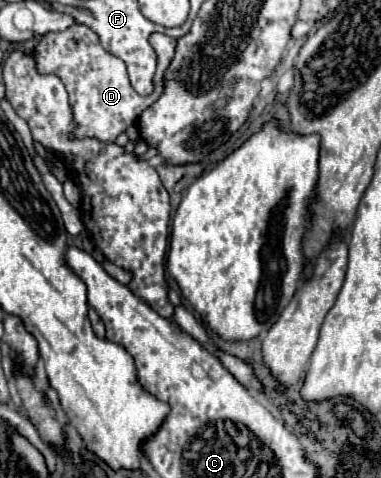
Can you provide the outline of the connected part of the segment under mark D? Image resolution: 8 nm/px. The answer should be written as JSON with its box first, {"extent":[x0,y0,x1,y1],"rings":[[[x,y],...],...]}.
{"extent":[33,24,177,142],"rings":[[[75,24],[63,32],[49,32],[41,38],[41,42],[33,50],[37,70],[41,74],[57,74],[63,80],[69,92],[69,104],[75,114],[73,136],[91,136],[101,142],[113,142],[121,132],[137,122],[141,112],[145,112],[145,108],[149,108],[149,104],[153,104],[157,96],[161,96],[161,88],[165,88],[165,68],[169,68],[169,60],[173,60],[177,40],[165,34],[153,34],[151,46],[157,50],[159,56],[155,72],[155,92],[149,96],[139,96],[129,84],[125,64],[117,60],[117,56],[101,48],[99,36],[89,26]]]}

